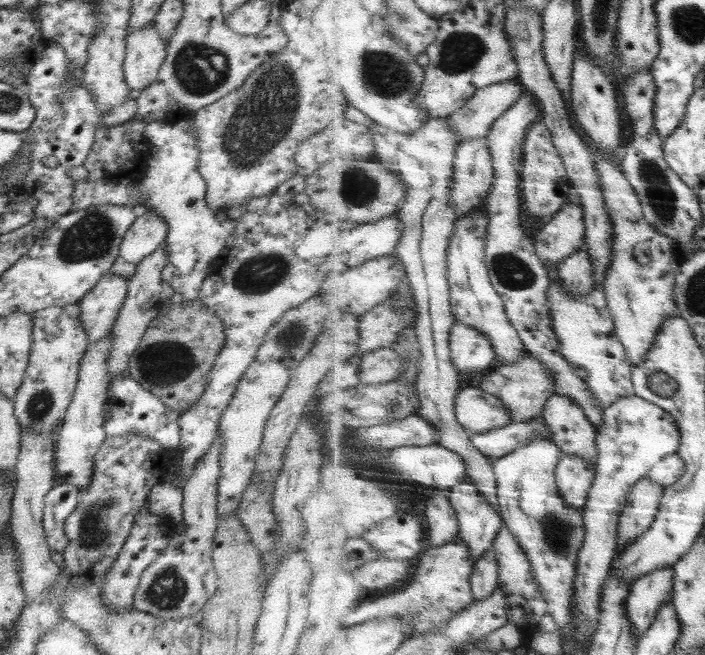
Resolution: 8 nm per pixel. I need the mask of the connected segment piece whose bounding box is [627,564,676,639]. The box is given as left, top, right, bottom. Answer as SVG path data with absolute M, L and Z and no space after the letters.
M669 564L651 572L638 581L630 599L627 602L627 612L630 612L631 623L641 639L658 618L663 606L674 599L676 592L675 565Z

